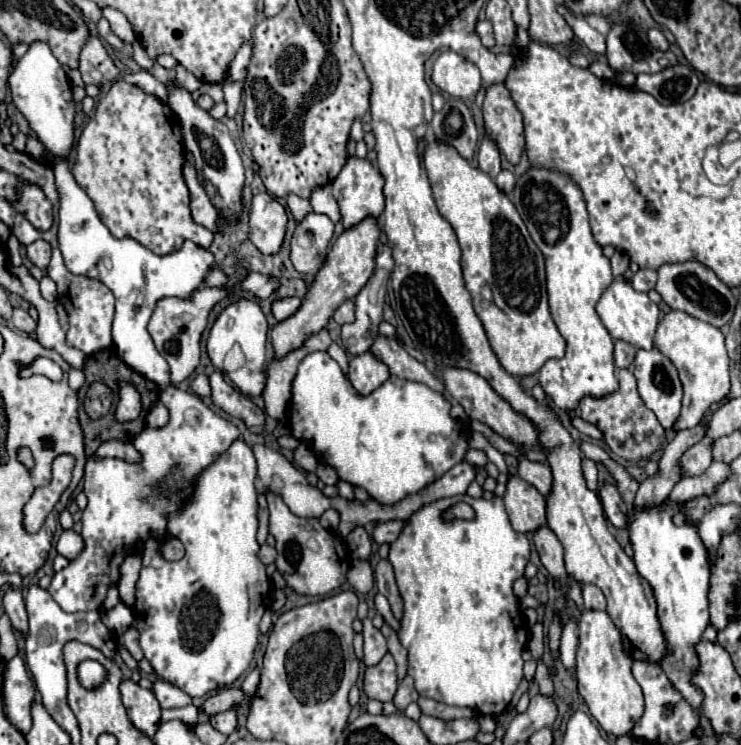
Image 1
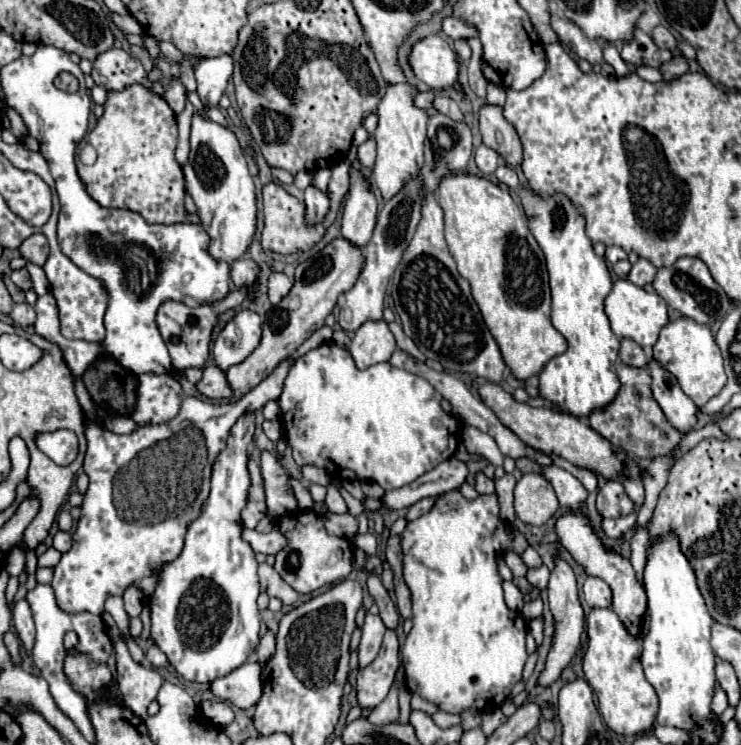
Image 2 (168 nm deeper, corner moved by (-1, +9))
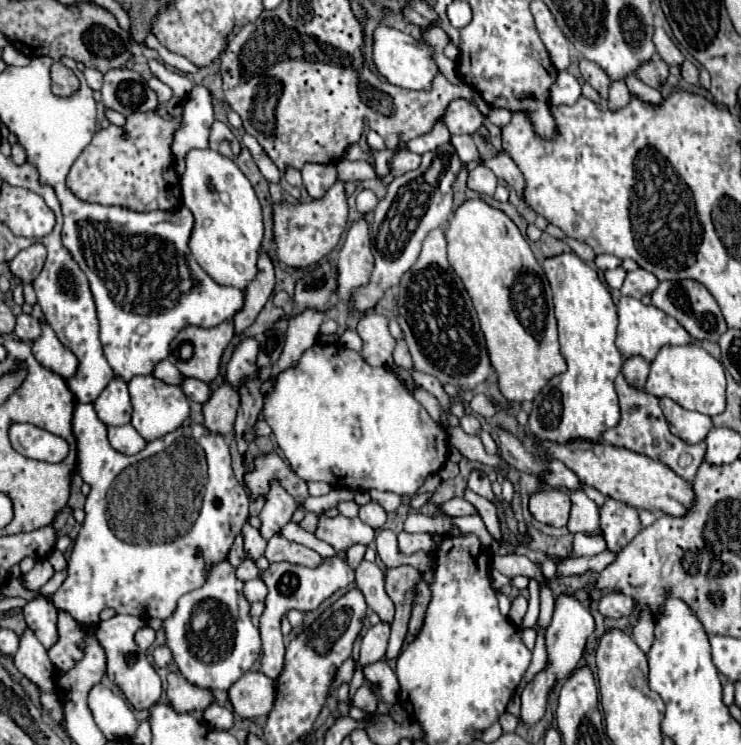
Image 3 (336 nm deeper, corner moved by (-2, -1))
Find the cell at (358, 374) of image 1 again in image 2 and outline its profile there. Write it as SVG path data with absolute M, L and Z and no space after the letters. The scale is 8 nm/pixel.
M368 321L354 333L354 339L348 347L358 369L368 369L376 363L390 361L396 349L396 341L386 325L386 321Z

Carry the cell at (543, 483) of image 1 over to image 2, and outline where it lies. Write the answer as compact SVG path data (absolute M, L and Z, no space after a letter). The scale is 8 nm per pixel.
M548 465L548 467L542 467L542 477L554 487L562 509L578 509L584 505L588 491L568 471L556 465Z

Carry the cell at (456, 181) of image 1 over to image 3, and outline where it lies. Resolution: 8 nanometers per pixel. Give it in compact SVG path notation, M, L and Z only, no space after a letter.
M481 199L465 201L451 217L449 229L445 231L449 261L459 279L463 281L473 307L479 317L481 331L485 335L491 367L497 373L497 385L501 395L507 401L533 401L547 381L567 369L565 359L559 351L557 339L557 321L553 315L553 297L551 287L545 277L545 271L537 263L527 239L519 233L515 223L499 209L489 207Z

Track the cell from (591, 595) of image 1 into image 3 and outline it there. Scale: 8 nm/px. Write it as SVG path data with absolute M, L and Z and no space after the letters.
M605 593L599 601L599 613L603 617L619 619L631 615L635 609L635 601L623 593Z

